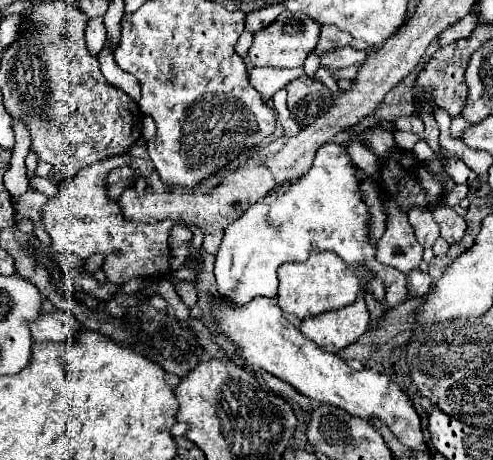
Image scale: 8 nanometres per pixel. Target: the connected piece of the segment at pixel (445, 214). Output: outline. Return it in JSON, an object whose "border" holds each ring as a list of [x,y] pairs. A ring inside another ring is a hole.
{"border":[[[446,201],[432,207],[432,215],[440,225],[440,237],[444,237],[450,245],[454,245],[466,233],[466,221],[452,207],[448,207]]]}

